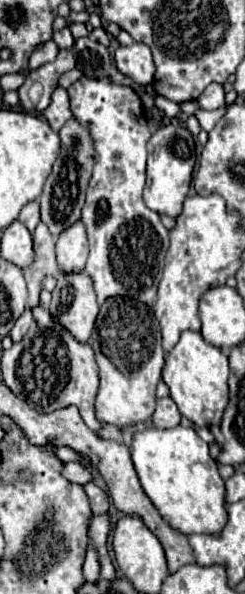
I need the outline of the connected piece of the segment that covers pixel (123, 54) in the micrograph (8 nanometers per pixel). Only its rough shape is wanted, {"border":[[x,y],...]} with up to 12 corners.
{"border":[[145,43],[115,51],[115,65],[139,85],[153,83],[155,63]]}

